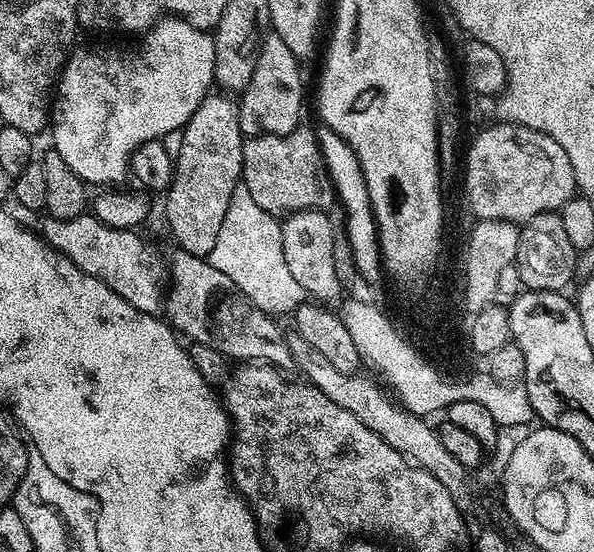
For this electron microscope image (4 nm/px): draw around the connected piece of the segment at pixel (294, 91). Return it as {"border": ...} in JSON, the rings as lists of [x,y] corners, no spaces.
{"border":[[[268,31],[260,38],[258,59],[254,63],[254,76],[246,83],[244,92],[239,94],[240,129],[248,137],[270,135],[286,135],[290,131],[301,128],[300,112],[304,109],[304,77],[300,74],[301,62],[292,54],[290,47],[282,43],[282,39],[274,32]]]}

